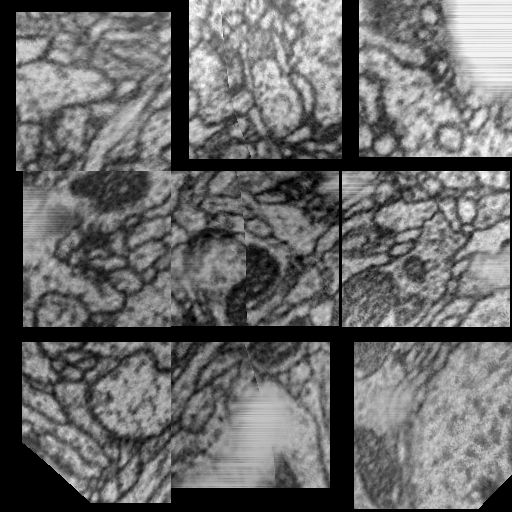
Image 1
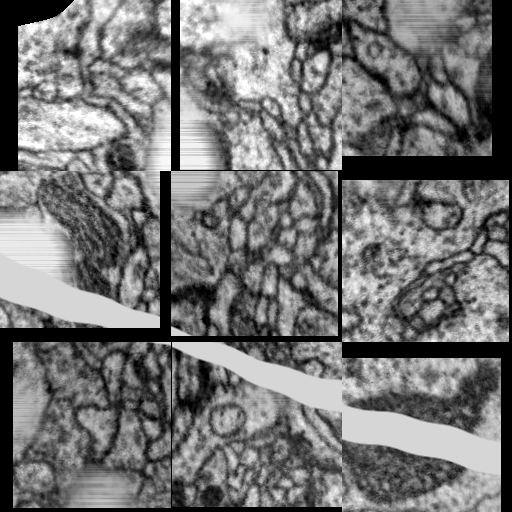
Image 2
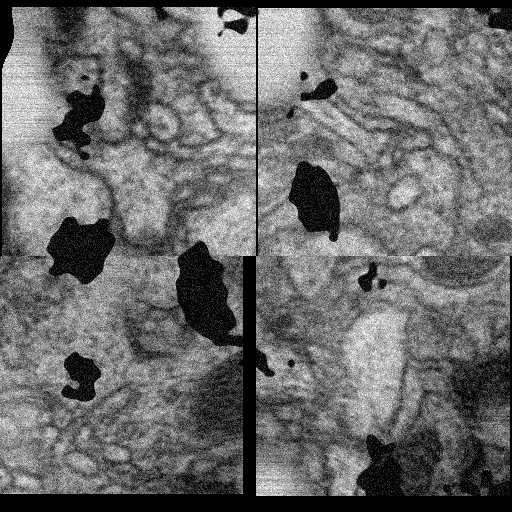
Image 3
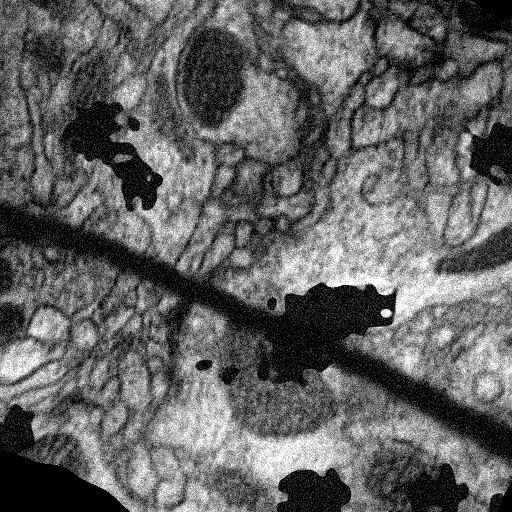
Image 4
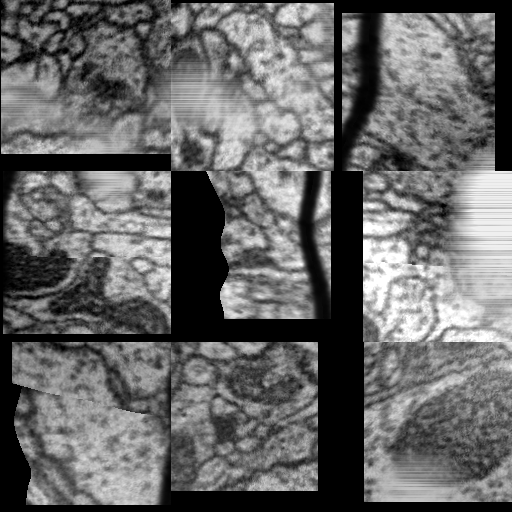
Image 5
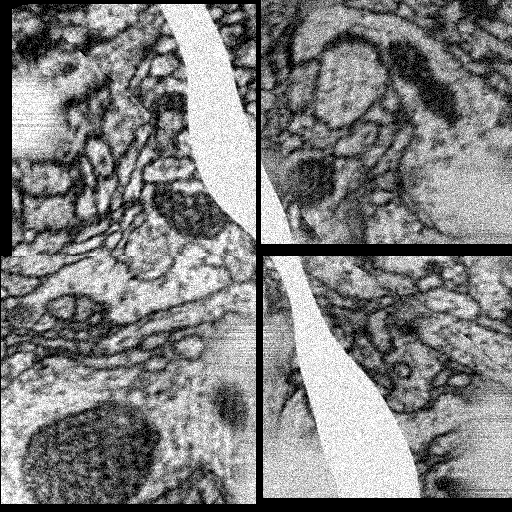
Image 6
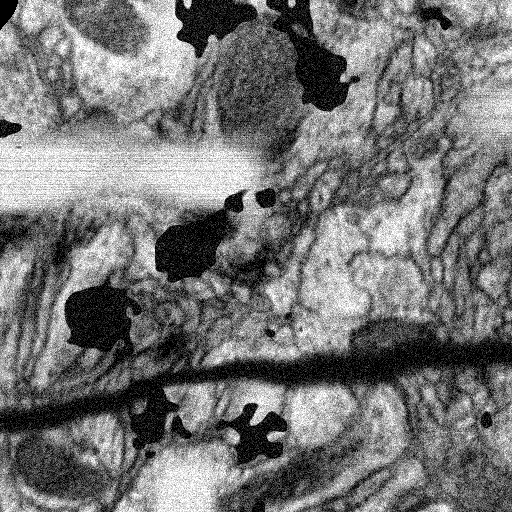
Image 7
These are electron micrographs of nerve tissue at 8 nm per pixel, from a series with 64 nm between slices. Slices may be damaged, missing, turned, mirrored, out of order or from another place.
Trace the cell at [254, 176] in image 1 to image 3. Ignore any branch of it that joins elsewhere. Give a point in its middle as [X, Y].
[23, 457]

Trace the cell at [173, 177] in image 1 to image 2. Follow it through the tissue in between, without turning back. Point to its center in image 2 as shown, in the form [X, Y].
[321, 138]

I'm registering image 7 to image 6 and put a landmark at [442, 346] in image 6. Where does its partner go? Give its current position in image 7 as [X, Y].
[130, 368]

